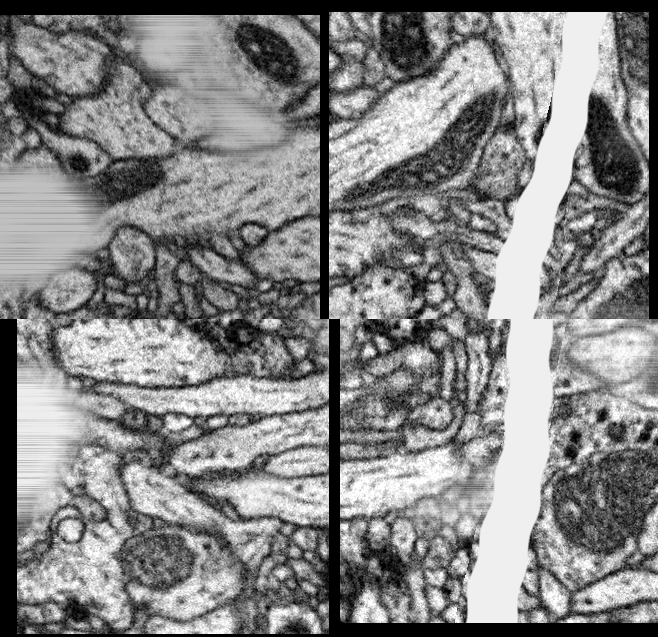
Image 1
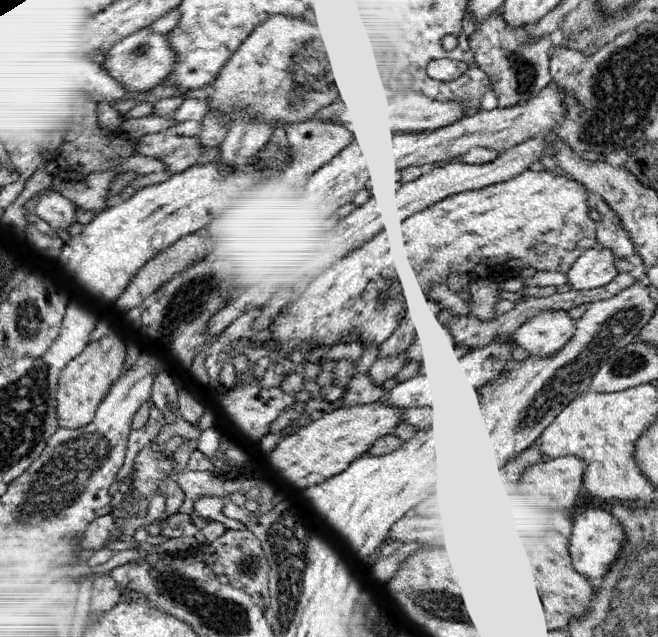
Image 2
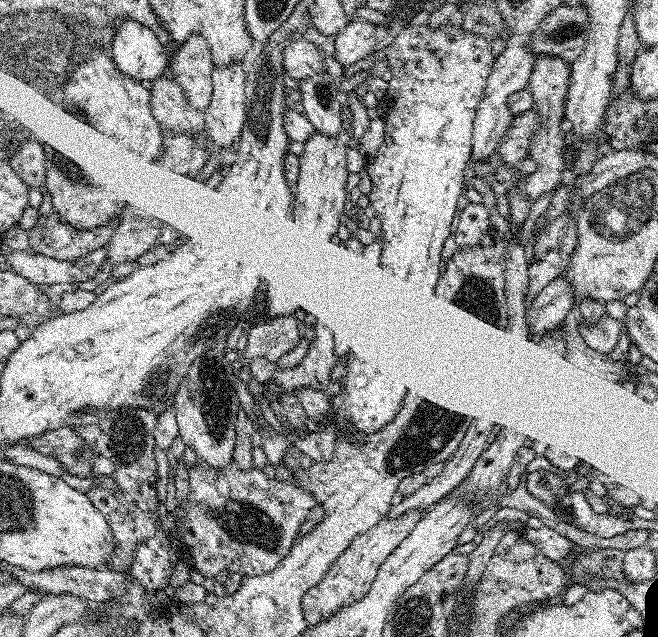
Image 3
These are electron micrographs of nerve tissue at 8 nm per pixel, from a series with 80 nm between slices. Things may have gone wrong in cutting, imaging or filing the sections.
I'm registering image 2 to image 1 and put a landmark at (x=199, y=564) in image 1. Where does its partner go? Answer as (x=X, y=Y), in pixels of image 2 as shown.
(x=286, y=71)

